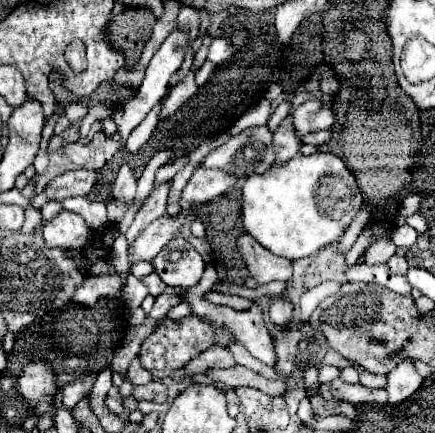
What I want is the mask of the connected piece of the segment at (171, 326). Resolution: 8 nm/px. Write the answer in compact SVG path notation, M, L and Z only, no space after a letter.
M178 319L178 321L164 321L160 323L160 327L148 335L148 339L142 343L140 349L140 361L142 367L148 369L156 379L162 377L170 377L174 371L182 369L190 359L198 357L202 351L206 351L210 345L230 345L234 341L234 337L220 327L210 325L204 319Z

